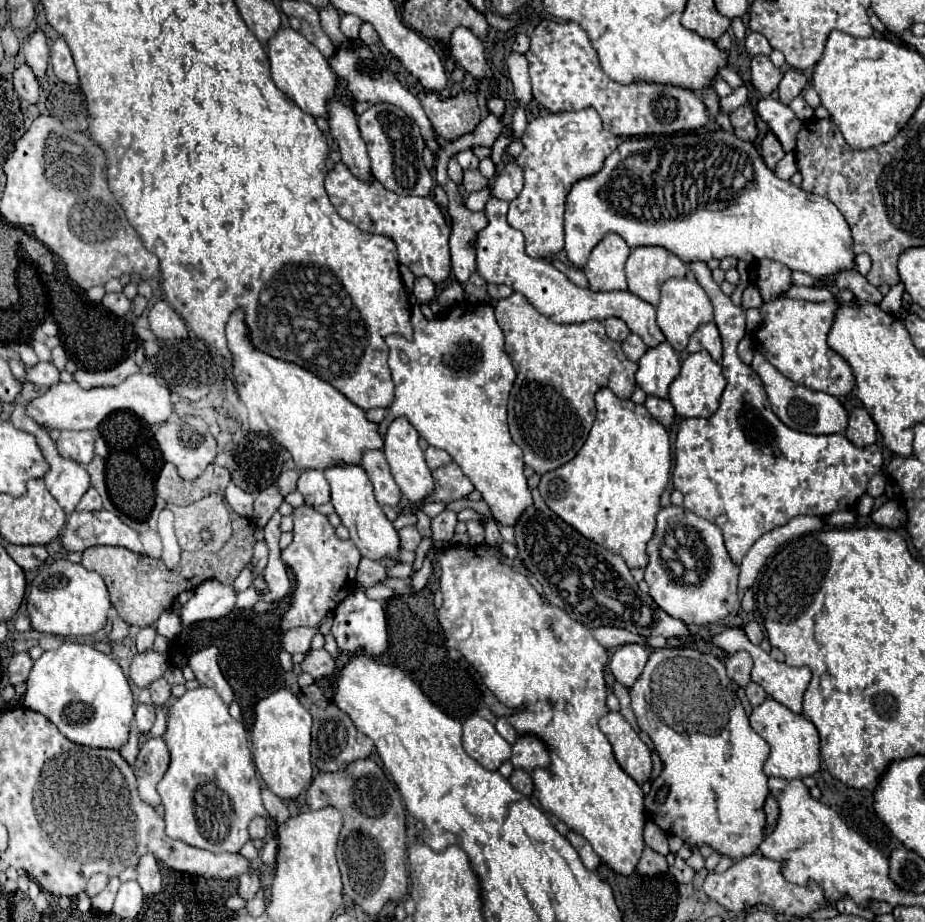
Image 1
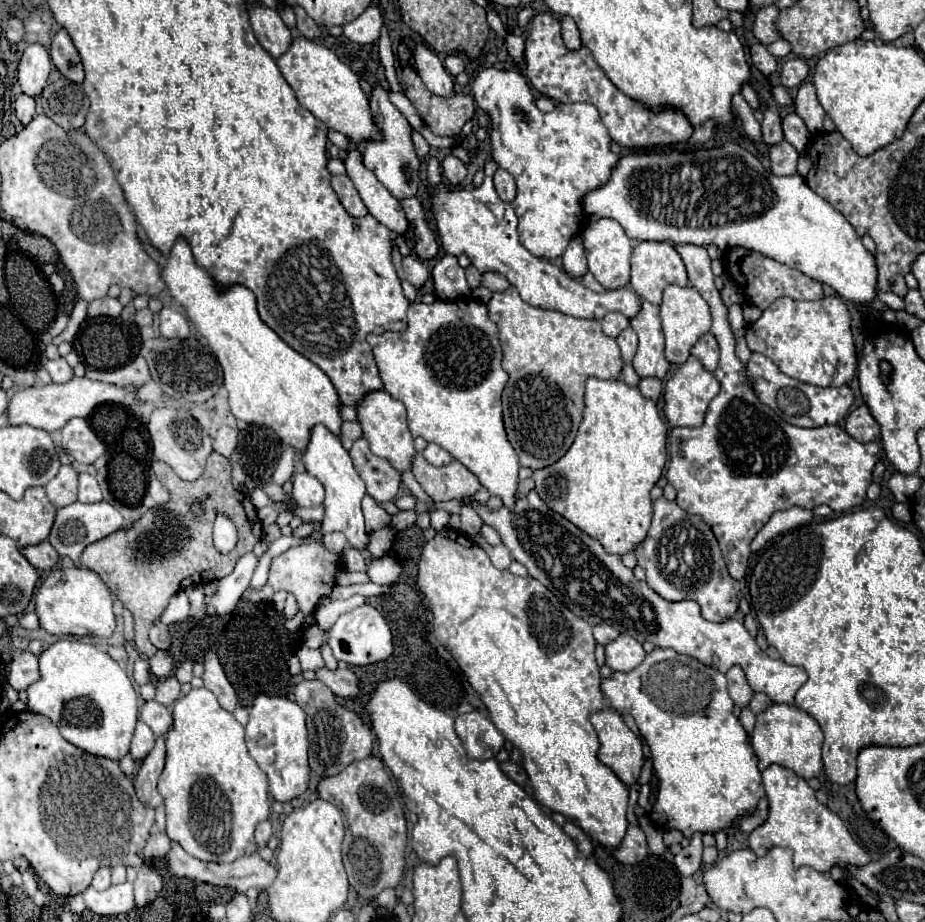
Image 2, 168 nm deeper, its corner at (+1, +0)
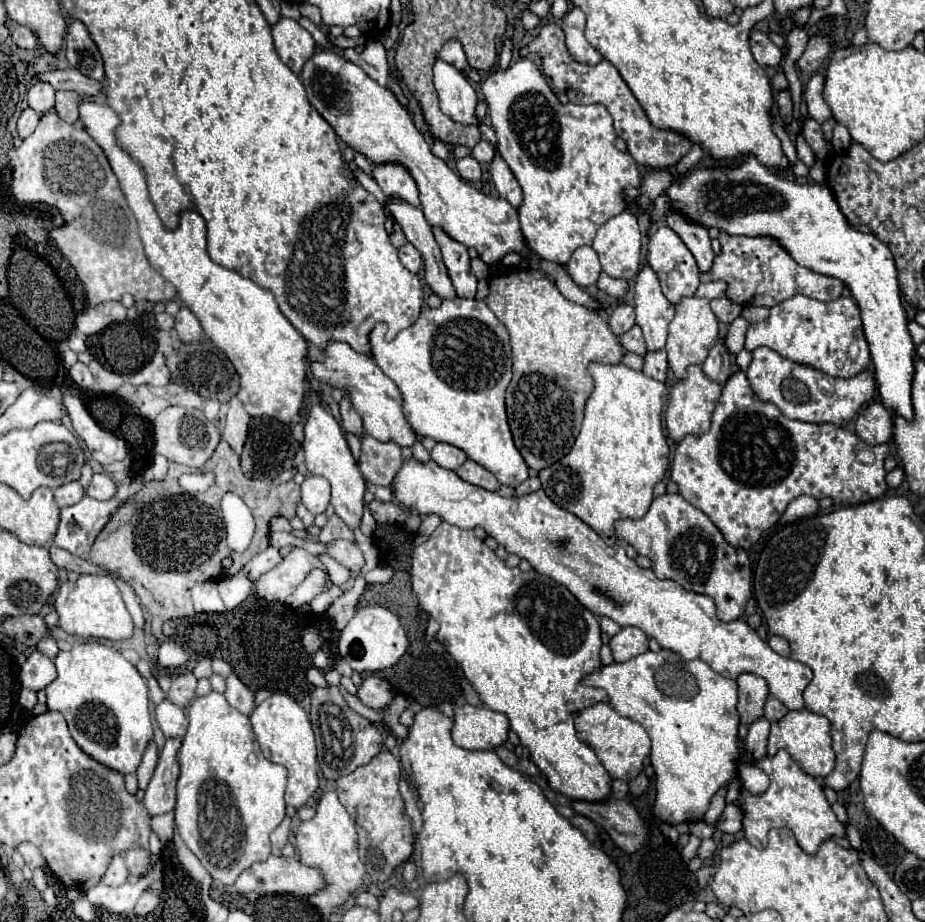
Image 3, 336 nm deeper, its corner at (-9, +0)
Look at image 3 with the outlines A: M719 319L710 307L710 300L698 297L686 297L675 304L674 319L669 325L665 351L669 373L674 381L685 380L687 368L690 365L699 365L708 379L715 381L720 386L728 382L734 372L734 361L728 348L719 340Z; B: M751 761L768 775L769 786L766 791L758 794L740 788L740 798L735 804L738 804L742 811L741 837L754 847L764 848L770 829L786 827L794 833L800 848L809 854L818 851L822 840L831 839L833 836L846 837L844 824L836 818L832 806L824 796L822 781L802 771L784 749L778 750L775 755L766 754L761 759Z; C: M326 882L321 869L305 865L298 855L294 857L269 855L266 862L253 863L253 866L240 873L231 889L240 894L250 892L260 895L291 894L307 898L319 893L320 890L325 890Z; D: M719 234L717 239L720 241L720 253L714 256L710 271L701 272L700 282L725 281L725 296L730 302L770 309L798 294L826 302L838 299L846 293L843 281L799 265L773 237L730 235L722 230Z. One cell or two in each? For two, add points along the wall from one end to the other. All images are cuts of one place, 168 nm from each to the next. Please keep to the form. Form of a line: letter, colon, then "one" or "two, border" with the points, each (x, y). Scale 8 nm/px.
A: two, border (718, 339), (709, 349), (701, 366)
B: one
C: one
D: one

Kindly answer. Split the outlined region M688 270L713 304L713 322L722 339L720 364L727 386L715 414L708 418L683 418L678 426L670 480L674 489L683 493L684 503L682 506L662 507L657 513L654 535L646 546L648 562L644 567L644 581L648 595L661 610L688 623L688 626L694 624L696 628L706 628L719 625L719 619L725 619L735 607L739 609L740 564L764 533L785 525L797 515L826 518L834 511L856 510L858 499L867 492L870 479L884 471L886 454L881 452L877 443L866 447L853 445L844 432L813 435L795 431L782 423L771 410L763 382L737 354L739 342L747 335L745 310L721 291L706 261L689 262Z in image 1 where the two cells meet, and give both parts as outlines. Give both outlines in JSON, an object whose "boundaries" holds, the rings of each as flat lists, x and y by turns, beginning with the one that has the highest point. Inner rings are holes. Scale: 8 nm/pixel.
{"boundaries":[[[692,261,689,273,703,287,714,308,713,322,722,339,723,375,727,386,719,399,719,408,708,418,683,418,678,426,677,440,673,446,673,468,670,480,674,489,683,493,683,507,703,519,717,525,724,534,725,548,733,563,740,566,743,557,767,531,788,523,797,515,826,518,834,511,856,510,858,499,867,492,869,481,883,472,886,454,876,444,857,447,847,439,844,432,830,435,813,435,795,431,782,423,771,410,763,382,750,365,743,363,737,354,739,342,747,335,745,310,734,304,721,291,711,276,706,261]],[[669,505,662,507,656,516,656,527,653,537,646,546,648,562,644,567,644,581,648,586,648,595,654,599,661,610,671,617,706,628,719,625,719,619,725,619,733,609,739,609,741,592,738,588,740,566,733,563,725,548,724,534,708,519,703,519,683,506]]]}

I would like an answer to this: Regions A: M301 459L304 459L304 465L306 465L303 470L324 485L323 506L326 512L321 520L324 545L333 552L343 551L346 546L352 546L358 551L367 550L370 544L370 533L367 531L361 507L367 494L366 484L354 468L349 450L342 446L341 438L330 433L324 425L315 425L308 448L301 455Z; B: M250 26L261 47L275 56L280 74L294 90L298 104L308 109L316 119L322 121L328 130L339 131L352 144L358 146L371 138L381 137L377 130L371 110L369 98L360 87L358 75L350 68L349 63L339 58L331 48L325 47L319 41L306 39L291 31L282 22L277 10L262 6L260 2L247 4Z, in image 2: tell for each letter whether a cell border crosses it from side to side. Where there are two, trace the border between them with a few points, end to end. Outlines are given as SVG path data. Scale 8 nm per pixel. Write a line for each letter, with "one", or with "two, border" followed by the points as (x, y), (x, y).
A: two, border (323, 534), (328, 531), (339, 530), (349, 545)
B: two, border (294, 34), (291, 43), (275, 58)

